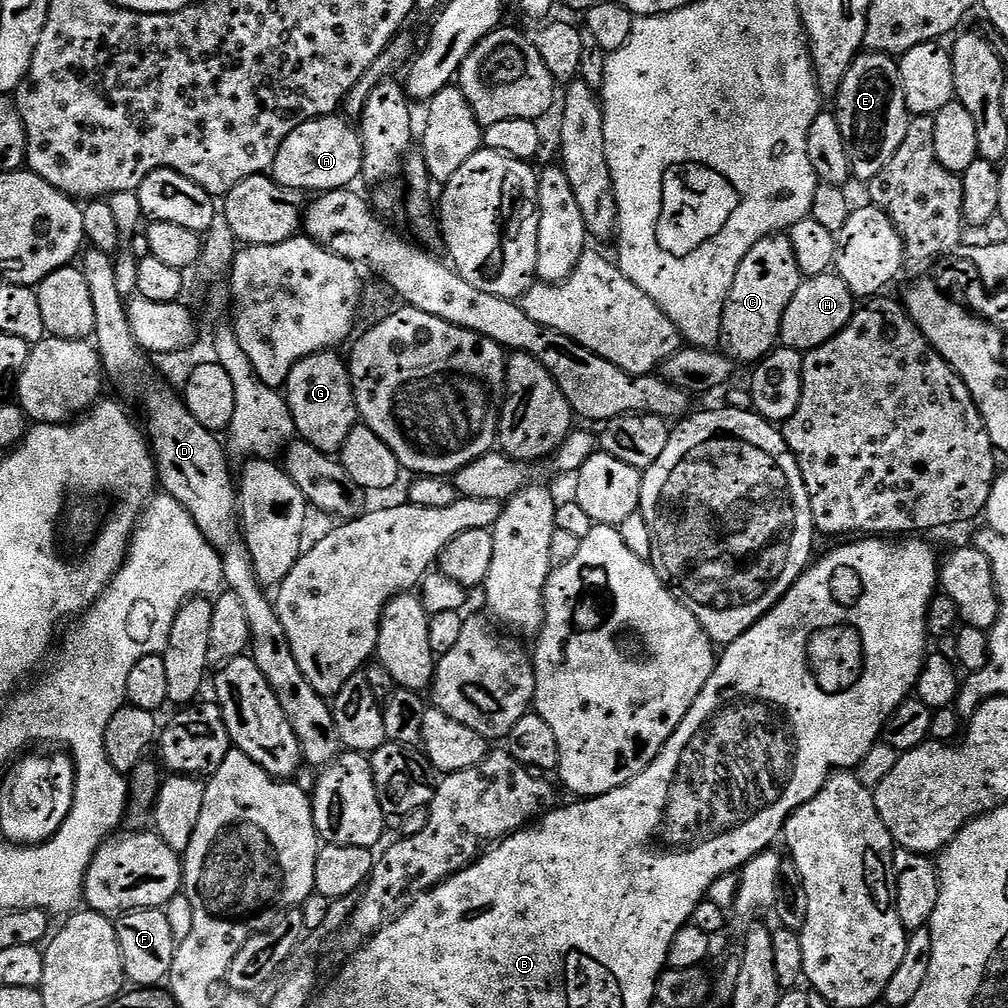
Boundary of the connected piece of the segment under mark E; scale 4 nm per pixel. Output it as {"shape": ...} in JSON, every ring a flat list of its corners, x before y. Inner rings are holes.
{"shape":[[865,51,857,56,842,82,840,94,835,97,834,104,837,108,835,111,838,113,840,129,848,144,848,154,852,157,853,177,857,181,860,179,861,182,873,180,878,174,882,174,882,170,886,170,886,166,890,166,890,158,898,154,898,146,902,146,902,142,906,140,910,113,900,77,899,63,885,52]]}

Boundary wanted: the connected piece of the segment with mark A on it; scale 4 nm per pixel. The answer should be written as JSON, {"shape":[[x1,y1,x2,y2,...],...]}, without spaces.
{"shape":[[333,114,302,122,302,126,298,126,298,130,282,142,270,175,287,188,296,188,305,194,319,194,355,185,355,180,361,179,363,170,364,138,359,127,351,119]]}

